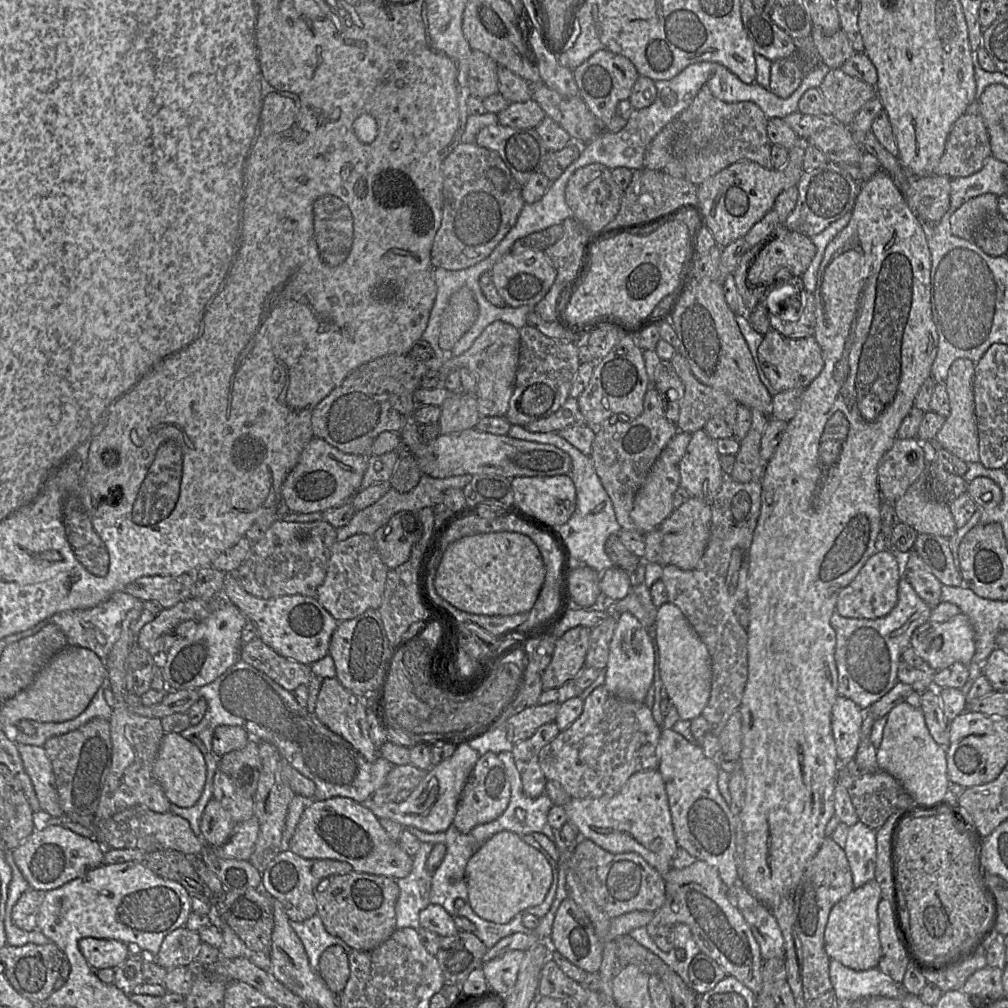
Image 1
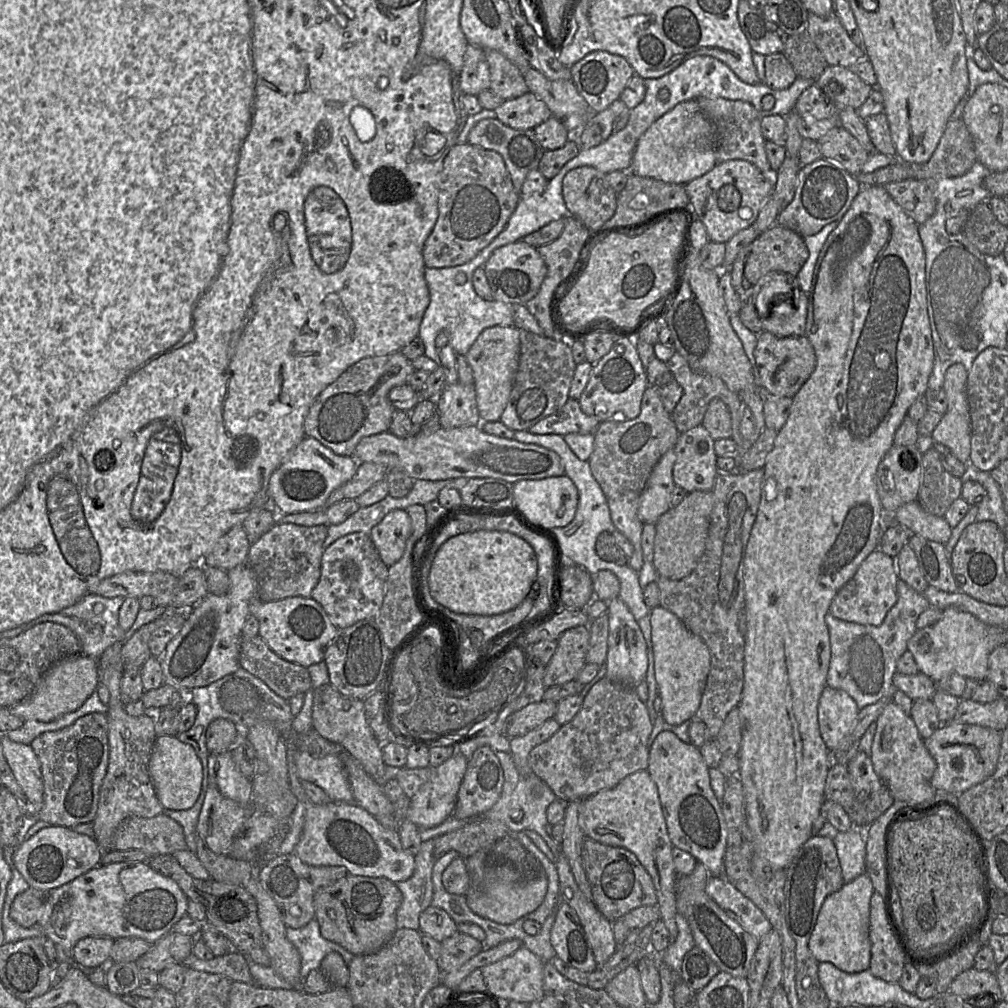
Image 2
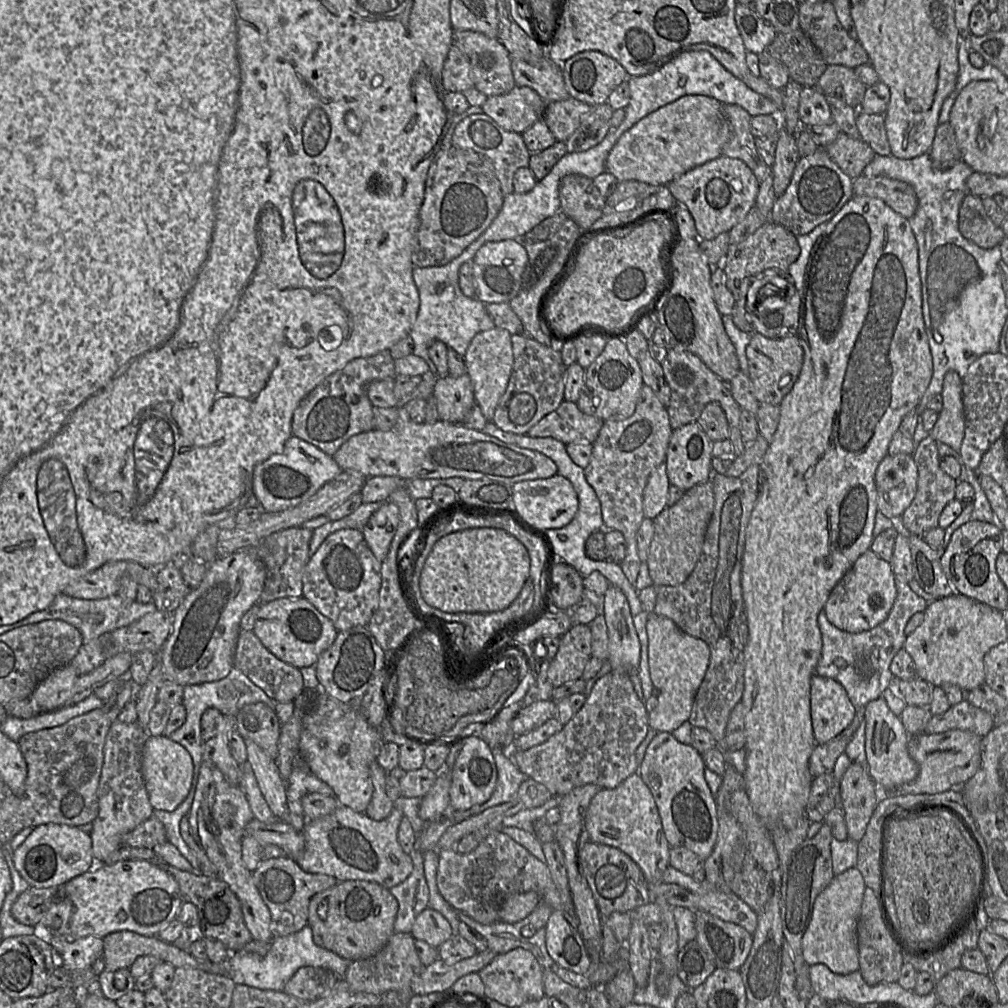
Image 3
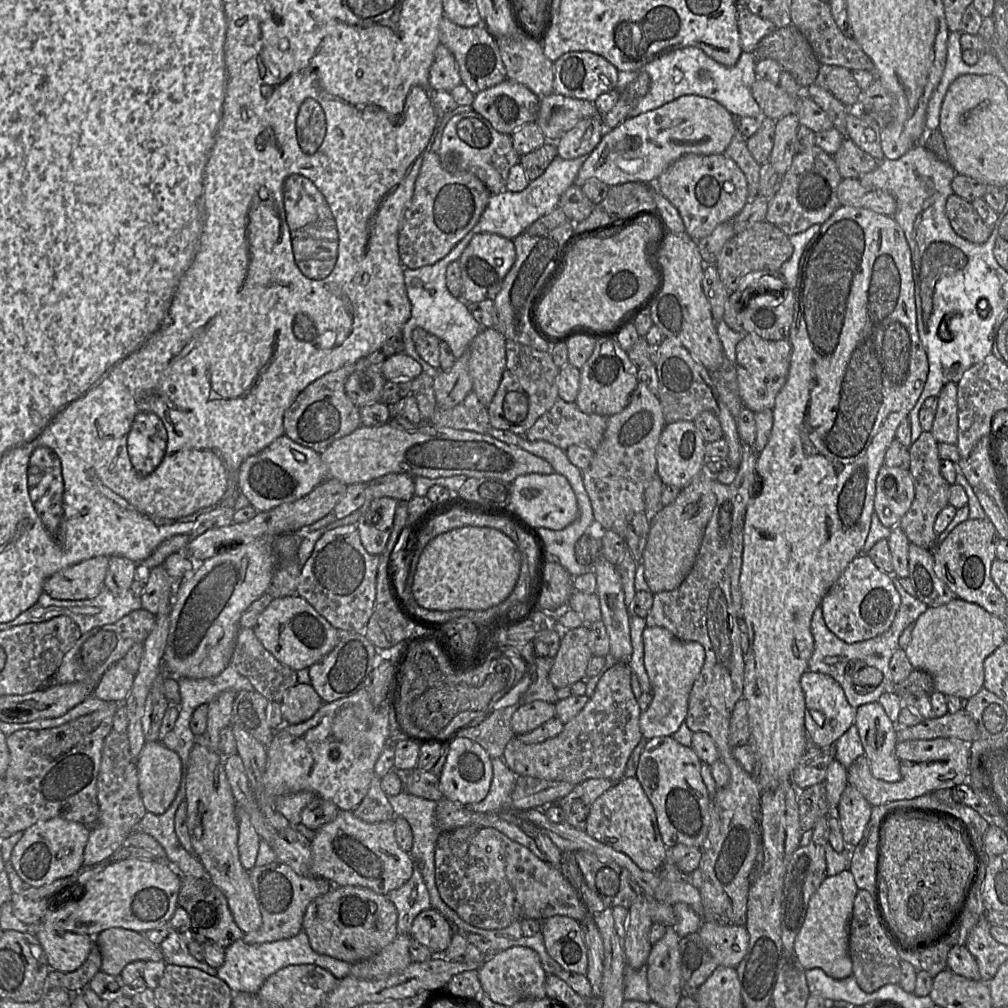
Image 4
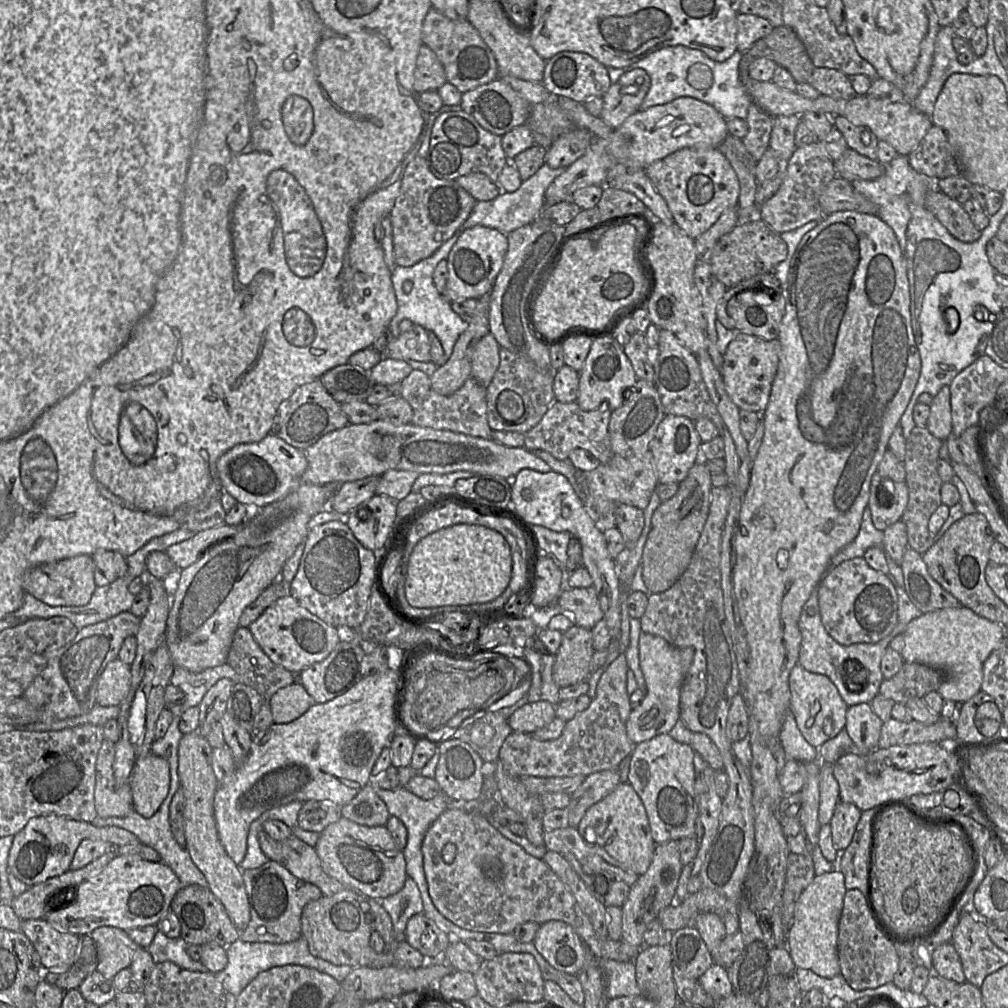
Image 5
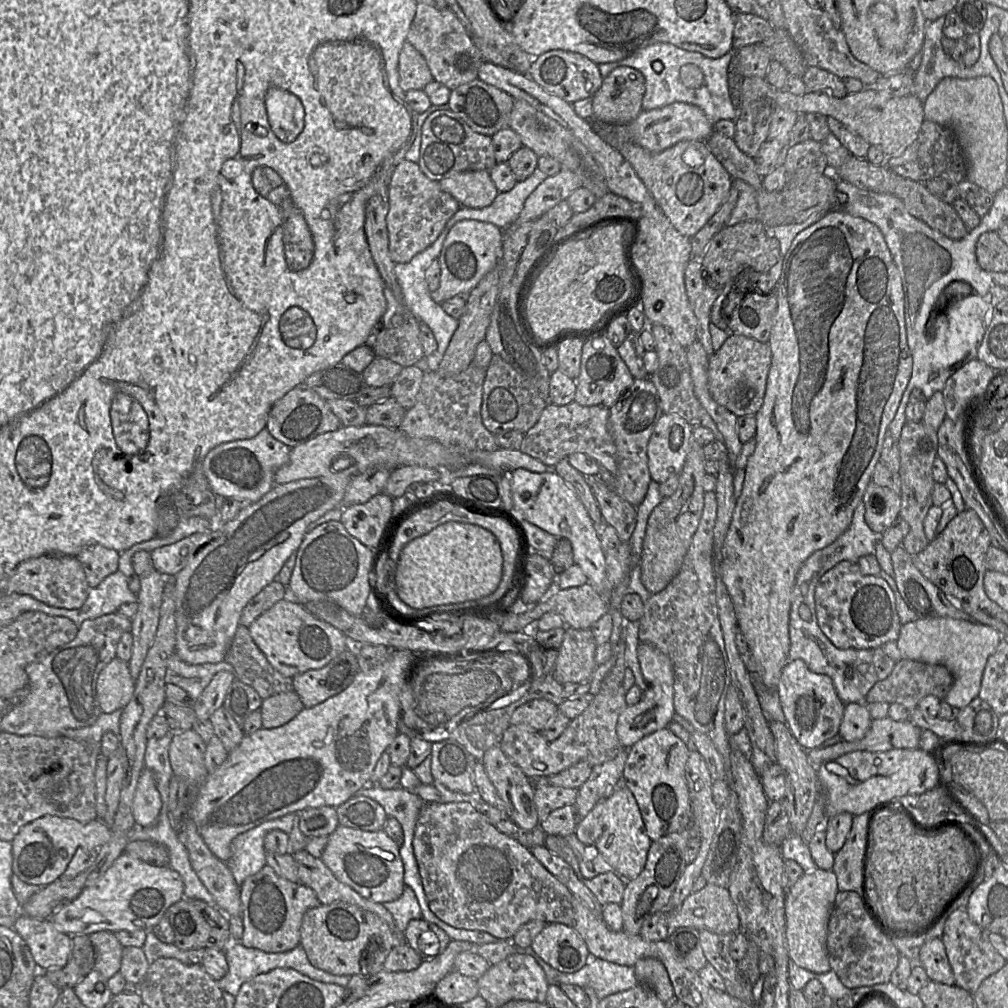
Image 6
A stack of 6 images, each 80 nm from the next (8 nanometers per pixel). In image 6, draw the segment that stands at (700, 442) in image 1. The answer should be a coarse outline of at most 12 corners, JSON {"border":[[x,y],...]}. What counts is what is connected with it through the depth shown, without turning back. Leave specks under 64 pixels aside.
{"border":[[662,414],[647,446],[651,479],[680,475],[691,426]]}

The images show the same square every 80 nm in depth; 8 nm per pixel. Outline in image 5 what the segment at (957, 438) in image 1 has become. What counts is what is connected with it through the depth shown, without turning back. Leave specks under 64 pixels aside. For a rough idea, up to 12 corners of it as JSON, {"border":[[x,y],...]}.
{"border":[[949,386],[933,397],[926,429],[952,435]]}

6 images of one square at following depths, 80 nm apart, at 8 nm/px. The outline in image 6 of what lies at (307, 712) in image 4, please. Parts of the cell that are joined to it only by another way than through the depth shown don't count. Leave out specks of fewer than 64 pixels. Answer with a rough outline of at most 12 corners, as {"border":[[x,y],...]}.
{"border":[[295,691],[260,706],[262,728],[283,726],[304,709]]}

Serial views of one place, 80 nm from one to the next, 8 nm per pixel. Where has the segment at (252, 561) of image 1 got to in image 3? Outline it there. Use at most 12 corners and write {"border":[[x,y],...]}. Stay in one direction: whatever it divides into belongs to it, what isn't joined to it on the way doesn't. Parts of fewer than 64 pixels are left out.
{"border":[[313,530],[277,531],[254,549],[266,569],[259,603],[301,597]]}

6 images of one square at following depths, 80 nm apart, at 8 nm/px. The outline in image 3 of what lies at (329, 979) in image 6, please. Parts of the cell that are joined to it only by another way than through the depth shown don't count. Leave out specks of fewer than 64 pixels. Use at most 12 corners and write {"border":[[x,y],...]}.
{"border":[[309,925],[265,956],[229,954],[235,984],[283,991],[303,966],[343,979],[351,961],[317,946]]}

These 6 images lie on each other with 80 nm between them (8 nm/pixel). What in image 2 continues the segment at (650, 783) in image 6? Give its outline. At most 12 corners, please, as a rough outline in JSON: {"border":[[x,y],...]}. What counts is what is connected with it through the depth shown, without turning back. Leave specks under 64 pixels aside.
{"border":[[649,746],[674,847],[724,877],[727,824],[699,748]]}

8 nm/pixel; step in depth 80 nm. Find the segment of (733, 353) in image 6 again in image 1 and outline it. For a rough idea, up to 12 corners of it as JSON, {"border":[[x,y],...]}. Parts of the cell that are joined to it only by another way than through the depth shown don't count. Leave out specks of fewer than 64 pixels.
{"border":[[771,329],[758,355],[777,392],[806,388],[824,367],[814,336]]}

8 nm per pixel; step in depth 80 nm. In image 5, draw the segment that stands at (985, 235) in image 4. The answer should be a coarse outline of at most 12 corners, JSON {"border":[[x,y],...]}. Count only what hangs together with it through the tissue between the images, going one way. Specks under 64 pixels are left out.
{"border":[[929,191],[925,207],[957,240],[977,241],[982,231],[962,204]]}

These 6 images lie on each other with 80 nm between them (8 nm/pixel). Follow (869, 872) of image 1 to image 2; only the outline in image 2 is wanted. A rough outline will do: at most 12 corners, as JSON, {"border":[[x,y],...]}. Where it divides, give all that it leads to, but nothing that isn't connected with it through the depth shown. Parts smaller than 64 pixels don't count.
{"border":[[852,827],[833,843],[845,883],[865,873],[866,835]]}

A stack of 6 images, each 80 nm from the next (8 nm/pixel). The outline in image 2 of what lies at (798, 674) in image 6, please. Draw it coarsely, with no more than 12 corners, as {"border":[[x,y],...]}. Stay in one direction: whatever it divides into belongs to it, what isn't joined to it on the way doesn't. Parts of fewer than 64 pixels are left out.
{"border":[[826,686],[818,725],[832,752],[846,753],[859,708],[845,691]]}

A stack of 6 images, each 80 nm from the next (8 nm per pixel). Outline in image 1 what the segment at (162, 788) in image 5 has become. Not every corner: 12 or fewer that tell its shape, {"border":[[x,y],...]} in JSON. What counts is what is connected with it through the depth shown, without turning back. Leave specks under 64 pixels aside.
{"border":[[178,733],[165,734],[153,772],[172,805],[193,807],[205,758]]}

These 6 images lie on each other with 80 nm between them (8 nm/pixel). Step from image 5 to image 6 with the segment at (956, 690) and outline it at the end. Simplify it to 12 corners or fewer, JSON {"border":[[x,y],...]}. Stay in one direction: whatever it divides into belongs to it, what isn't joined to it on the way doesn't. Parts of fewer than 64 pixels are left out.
{"border":[[934,617],[902,625],[901,659],[945,666],[944,701],[979,695],[1001,640],[976,621]]}

